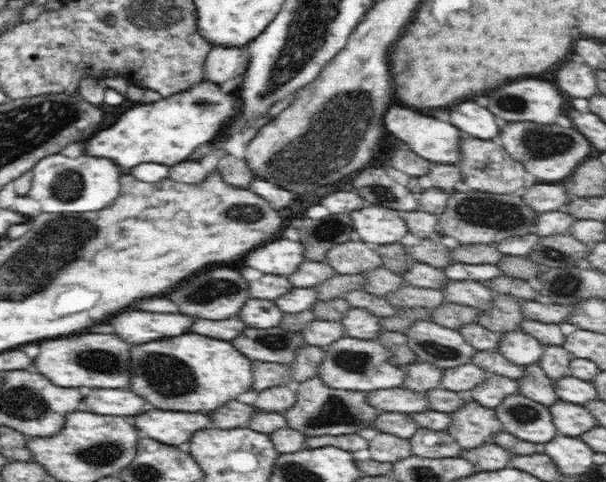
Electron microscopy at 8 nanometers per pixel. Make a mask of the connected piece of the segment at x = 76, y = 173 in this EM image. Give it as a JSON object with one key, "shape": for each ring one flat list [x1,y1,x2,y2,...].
{"shape":[[61,153,46,156,33,166,33,178,29,197,39,203,43,213,45,212,93,212,107,208,117,196,119,196,119,180,121,170,115,162,103,157,80,155,69,158]]}

